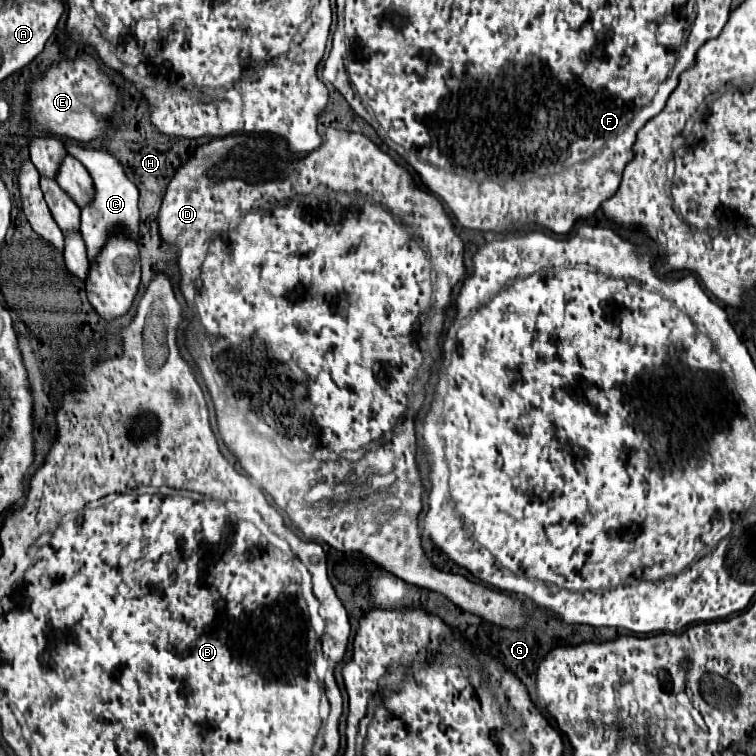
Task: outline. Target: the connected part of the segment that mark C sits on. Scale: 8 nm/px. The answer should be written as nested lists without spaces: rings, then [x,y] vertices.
[[[67,141],[65,149],[69,155],[73,155],[75,159],[79,159],[85,165],[85,169],[89,171],[89,175],[93,179],[93,187],[95,187],[91,203],[87,203],[87,207],[81,207],[81,235],[85,239],[89,259],[93,259],[95,253],[99,251],[99,247],[103,247],[103,243],[105,243],[103,239],[107,237],[107,231],[115,225],[123,225],[127,229],[127,233],[137,239],[139,191],[137,191],[135,183],[131,183],[129,177],[125,175],[125,167],[121,165],[121,161],[107,147],[95,147],[91,143]]]

